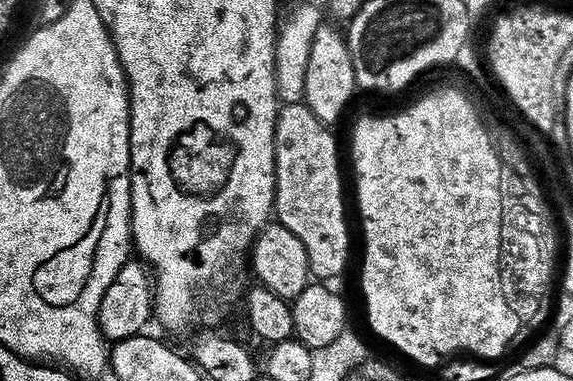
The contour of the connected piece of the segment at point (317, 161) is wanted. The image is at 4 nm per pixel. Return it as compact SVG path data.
M305 103L284 104L279 110L277 148L281 158L281 188L277 193L277 217L301 243L309 255L312 274L320 282L335 283L351 265L351 225L347 222L347 197L343 194L343 165L339 162L339 141L332 130Z

